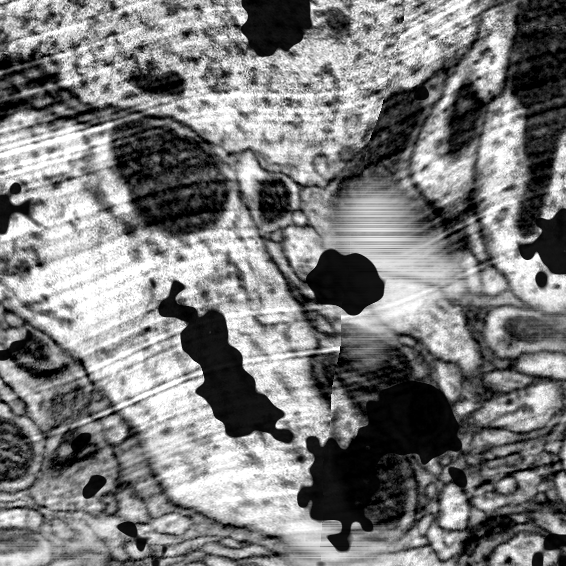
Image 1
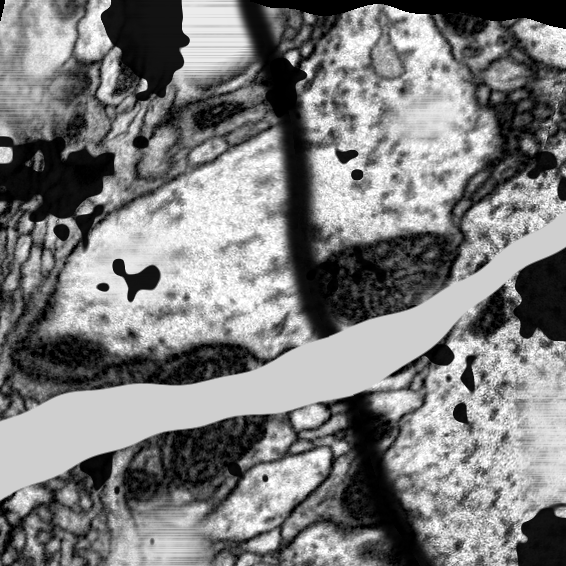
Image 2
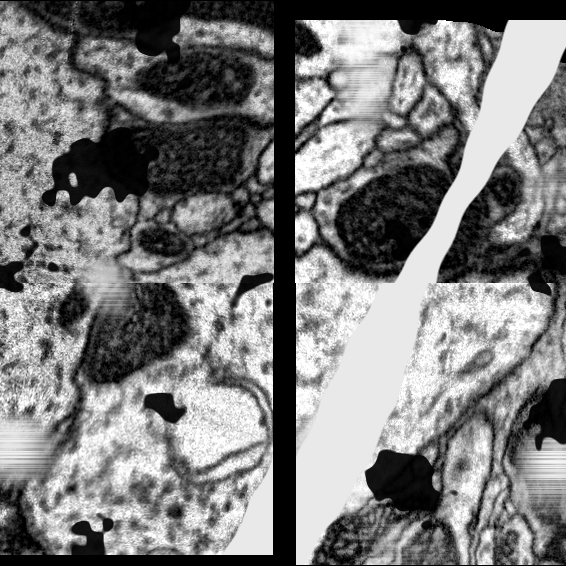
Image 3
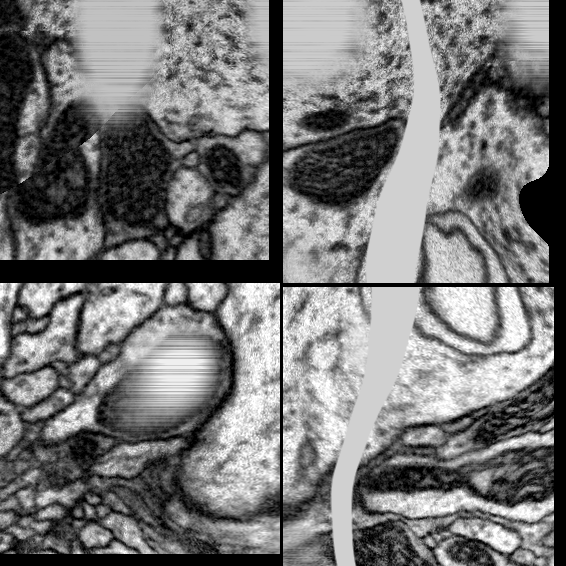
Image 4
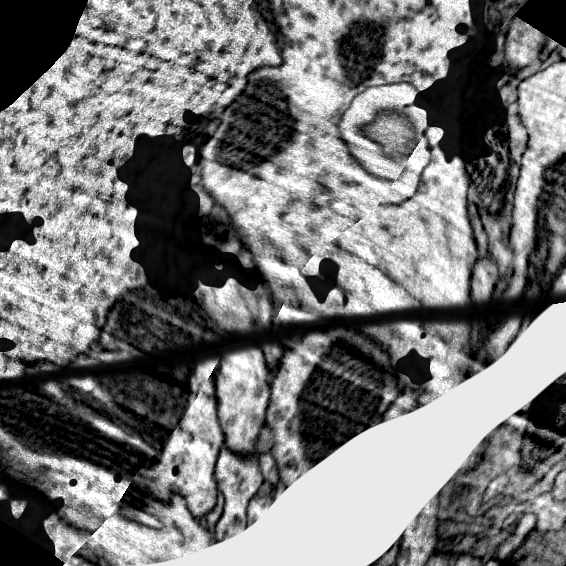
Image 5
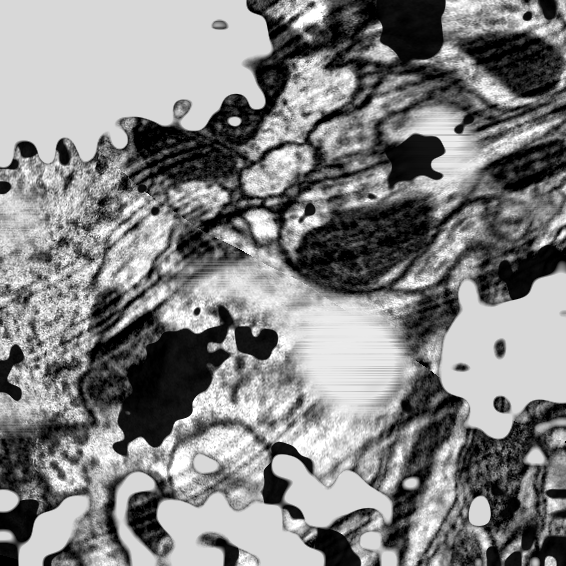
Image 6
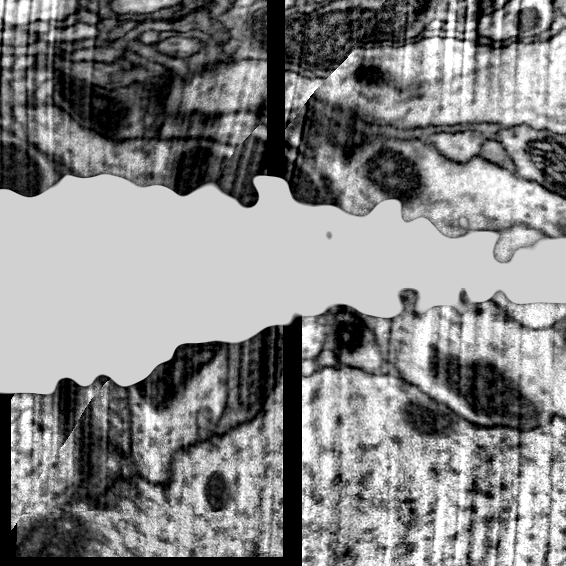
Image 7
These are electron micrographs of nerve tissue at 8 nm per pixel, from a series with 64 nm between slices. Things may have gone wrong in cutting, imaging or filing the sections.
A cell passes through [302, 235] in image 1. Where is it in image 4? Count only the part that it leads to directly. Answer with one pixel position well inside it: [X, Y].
[186, 199]

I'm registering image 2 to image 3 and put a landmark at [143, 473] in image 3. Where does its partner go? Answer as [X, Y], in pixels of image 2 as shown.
[395, 159]

